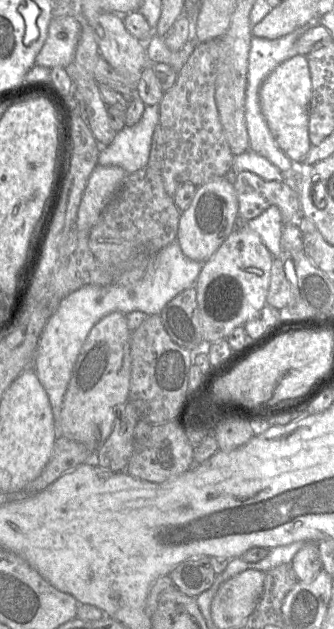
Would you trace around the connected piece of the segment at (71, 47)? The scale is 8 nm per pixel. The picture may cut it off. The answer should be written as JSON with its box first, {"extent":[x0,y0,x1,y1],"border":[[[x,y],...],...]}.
{"extent":[35,16,81,68],"border":[[[73,16],[53,17],[45,43],[35,59],[35,65],[46,68],[68,67],[75,60],[81,26]]]}

